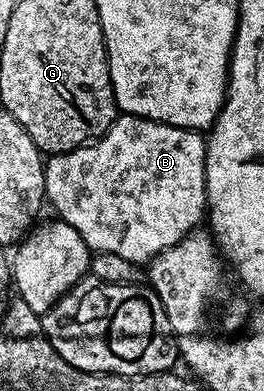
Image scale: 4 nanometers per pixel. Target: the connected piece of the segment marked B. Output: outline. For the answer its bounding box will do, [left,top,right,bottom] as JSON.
[44,115,207,263]

